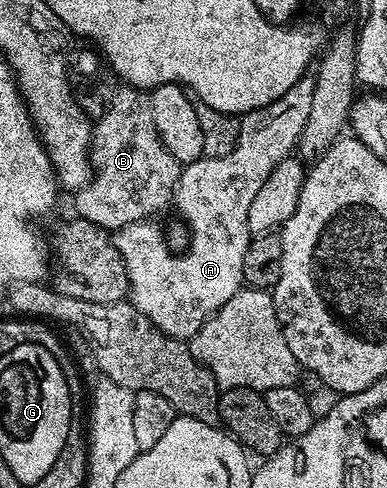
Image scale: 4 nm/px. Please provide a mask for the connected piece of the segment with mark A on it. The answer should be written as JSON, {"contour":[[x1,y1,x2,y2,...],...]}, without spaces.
{"contour":[[307,74,296,82,296,86,292,86,292,90,288,90,288,94,276,98,276,102,247,112,239,119,240,138,232,154,224,158,203,158,179,171,173,203,178,204,178,212,183,216,181,219,191,234,190,245,181,254,170,251,163,229,158,229,149,219,126,224,113,233,116,250,120,250,120,258,124,258,124,266,128,270,134,307,140,309,165,336,189,341,198,333,200,326,204,326,204,322,243,287,244,250,248,250,252,239,248,230,248,209,252,207,252,198,256,198,260,186,268,182,268,174,272,174,272,170,276,170,276,166,280,166,280,162,297,149,304,122,308,122,308,114,312,114,313,93,314,76]]}

